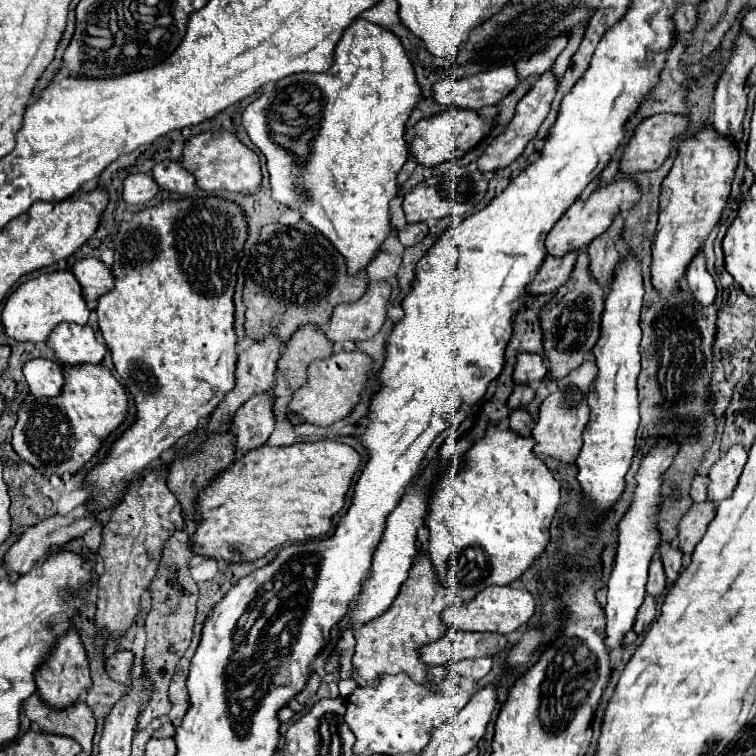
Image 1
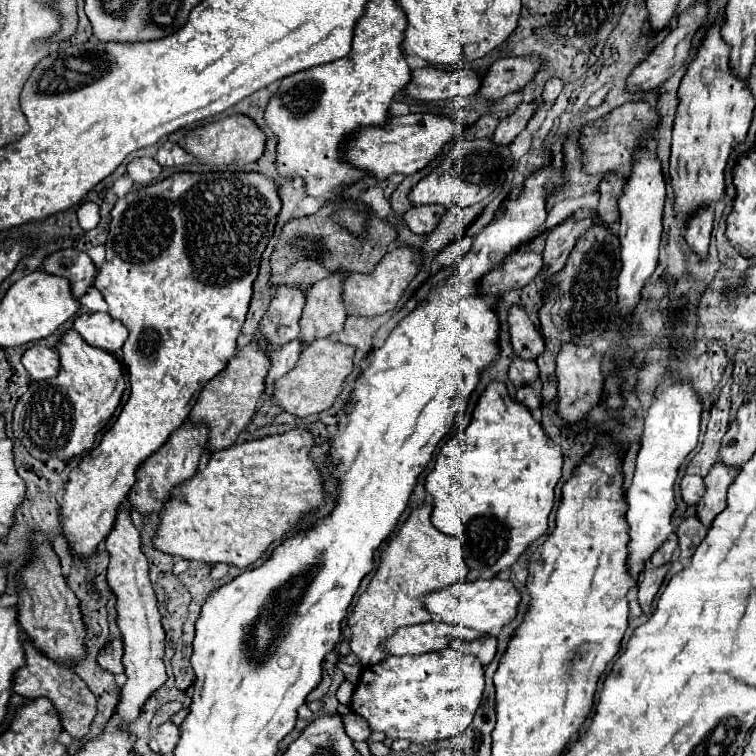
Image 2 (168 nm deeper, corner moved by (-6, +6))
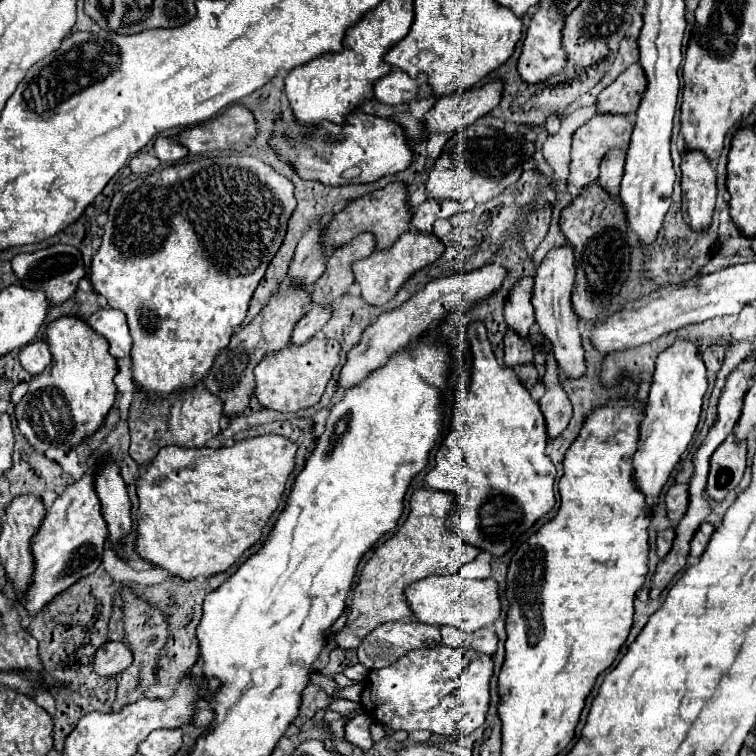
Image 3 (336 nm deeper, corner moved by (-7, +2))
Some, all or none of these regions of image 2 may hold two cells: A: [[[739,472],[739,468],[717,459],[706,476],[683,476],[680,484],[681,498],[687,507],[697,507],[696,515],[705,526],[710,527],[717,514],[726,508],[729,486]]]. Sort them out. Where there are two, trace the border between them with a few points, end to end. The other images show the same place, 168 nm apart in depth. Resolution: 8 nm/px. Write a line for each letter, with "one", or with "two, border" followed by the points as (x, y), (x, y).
A: two, border (703, 477), (703, 492), (696, 505)

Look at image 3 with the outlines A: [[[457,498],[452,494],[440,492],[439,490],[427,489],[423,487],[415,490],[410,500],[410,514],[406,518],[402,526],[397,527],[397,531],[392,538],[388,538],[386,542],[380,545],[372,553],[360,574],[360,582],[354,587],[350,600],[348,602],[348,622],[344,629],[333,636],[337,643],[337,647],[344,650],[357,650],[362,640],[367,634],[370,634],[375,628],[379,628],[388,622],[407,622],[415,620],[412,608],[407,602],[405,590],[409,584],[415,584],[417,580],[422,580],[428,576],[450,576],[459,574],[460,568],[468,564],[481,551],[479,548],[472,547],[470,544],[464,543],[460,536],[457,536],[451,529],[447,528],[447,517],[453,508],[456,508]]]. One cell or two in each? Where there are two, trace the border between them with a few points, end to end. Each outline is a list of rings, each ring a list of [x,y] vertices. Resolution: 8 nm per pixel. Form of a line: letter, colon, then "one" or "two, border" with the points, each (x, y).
A: one

